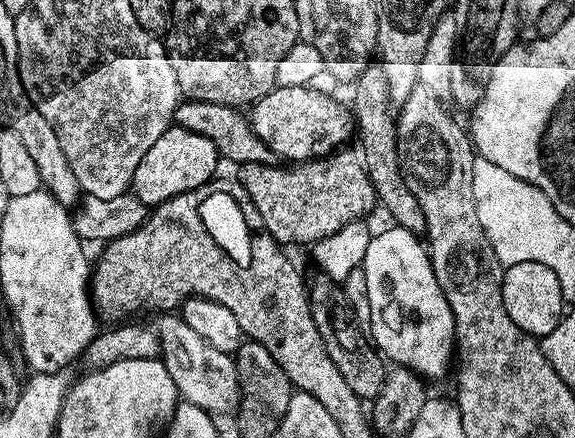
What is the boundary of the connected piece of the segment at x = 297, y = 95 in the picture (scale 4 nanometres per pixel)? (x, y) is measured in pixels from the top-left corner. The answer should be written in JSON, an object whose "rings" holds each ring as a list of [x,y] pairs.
{"rings":[[[274,86],[267,96],[254,102],[247,117],[253,130],[271,148],[278,159],[289,164],[300,164],[323,158],[342,149],[355,134],[353,111],[348,105],[336,102],[329,94],[309,86]]]}

